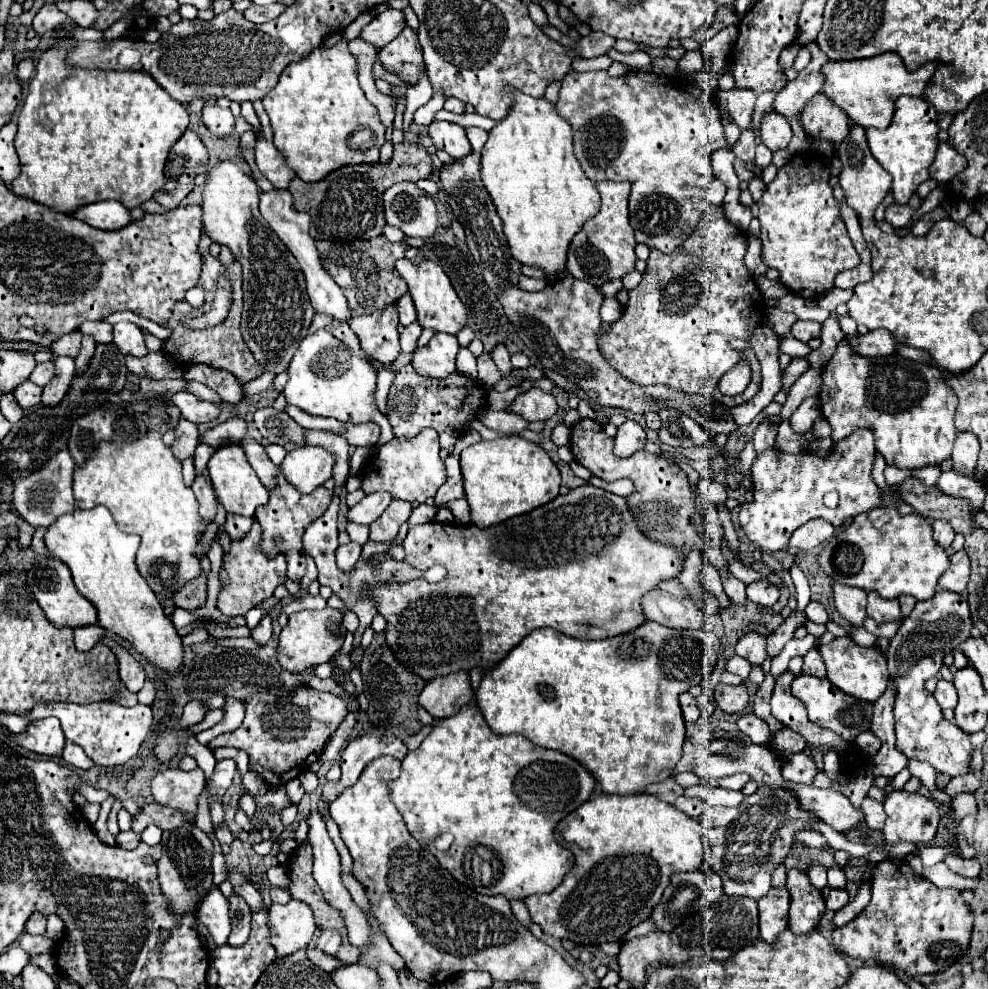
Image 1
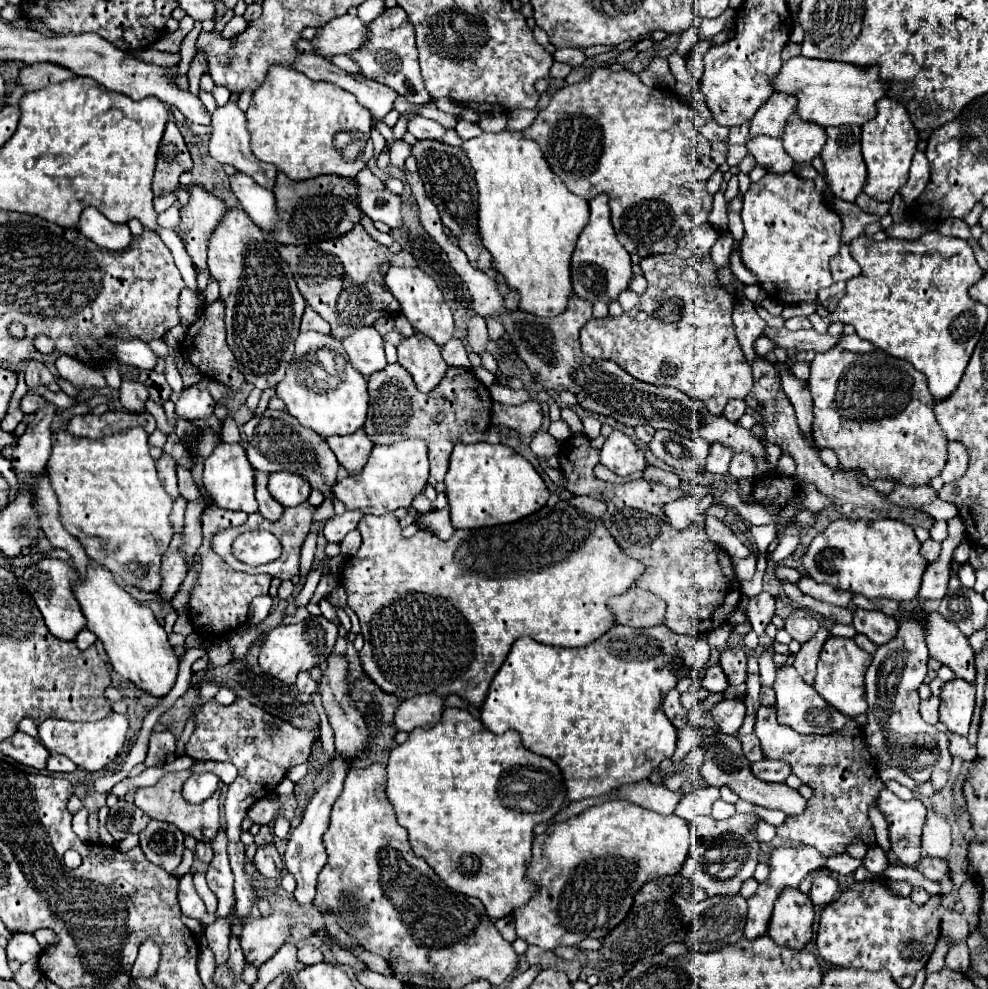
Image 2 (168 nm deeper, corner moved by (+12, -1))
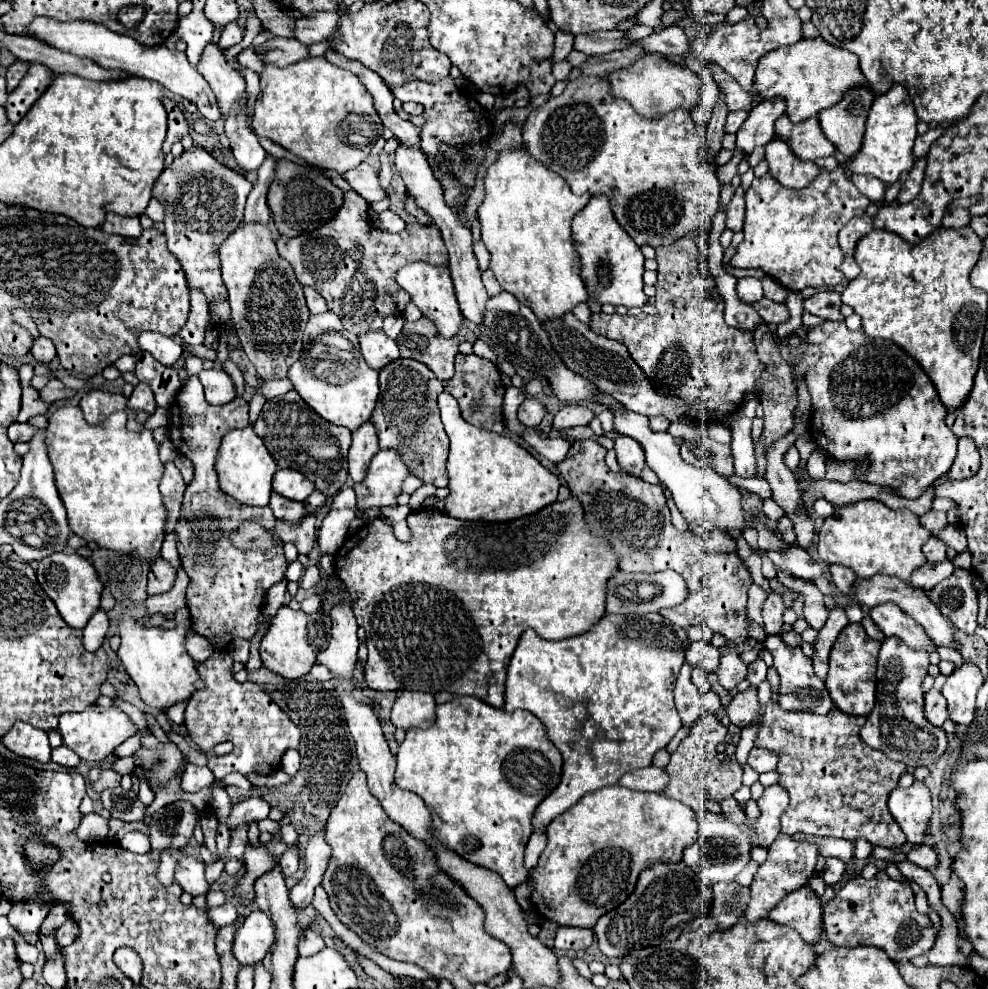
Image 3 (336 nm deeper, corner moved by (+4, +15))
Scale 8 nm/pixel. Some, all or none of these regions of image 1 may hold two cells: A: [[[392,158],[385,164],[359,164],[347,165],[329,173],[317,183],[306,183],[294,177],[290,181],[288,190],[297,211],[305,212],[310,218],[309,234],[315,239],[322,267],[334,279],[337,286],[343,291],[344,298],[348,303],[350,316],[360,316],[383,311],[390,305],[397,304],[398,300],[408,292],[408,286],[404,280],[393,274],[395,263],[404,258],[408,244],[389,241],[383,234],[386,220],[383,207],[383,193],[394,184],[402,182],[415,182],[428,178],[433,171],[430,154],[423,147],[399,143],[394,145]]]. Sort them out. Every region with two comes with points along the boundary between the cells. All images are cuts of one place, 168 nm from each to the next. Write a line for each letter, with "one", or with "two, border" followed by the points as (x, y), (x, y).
A: two, border (383, 234), (341, 244), (323, 239), (315, 240)

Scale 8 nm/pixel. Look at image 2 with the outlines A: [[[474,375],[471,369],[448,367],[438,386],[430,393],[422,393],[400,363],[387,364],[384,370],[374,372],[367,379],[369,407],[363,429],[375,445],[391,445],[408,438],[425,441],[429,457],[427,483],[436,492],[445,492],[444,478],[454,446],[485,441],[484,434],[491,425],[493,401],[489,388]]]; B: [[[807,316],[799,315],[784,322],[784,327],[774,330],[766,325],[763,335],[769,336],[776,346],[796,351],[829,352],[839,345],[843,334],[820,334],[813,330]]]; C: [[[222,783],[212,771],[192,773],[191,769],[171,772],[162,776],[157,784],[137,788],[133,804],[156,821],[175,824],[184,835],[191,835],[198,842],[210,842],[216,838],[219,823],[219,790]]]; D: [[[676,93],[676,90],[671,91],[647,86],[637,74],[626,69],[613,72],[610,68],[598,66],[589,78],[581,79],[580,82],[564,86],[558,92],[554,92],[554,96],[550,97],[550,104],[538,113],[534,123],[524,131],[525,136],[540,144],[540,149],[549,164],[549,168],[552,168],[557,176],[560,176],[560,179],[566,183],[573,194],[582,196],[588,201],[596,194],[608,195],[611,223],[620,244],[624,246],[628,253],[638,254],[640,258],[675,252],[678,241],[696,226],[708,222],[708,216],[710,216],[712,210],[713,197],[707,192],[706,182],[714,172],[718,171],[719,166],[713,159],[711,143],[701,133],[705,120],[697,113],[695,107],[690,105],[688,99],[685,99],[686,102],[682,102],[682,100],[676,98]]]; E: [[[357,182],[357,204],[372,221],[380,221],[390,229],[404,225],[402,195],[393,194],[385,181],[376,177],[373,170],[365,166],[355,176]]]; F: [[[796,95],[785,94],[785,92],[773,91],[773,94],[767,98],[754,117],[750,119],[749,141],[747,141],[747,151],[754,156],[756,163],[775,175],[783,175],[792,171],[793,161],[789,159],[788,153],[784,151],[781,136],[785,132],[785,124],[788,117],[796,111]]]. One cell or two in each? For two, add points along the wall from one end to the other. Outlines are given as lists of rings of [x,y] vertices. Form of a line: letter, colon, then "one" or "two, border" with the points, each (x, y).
A: one
B: two, border (784, 327), (789, 330), (811, 327)
C: two, border (192, 773), (182, 784), (181, 789), (187, 801), (202, 803), (218, 792)
D: one
E: one
F: two, border (780, 138), (760, 134), (749, 139)

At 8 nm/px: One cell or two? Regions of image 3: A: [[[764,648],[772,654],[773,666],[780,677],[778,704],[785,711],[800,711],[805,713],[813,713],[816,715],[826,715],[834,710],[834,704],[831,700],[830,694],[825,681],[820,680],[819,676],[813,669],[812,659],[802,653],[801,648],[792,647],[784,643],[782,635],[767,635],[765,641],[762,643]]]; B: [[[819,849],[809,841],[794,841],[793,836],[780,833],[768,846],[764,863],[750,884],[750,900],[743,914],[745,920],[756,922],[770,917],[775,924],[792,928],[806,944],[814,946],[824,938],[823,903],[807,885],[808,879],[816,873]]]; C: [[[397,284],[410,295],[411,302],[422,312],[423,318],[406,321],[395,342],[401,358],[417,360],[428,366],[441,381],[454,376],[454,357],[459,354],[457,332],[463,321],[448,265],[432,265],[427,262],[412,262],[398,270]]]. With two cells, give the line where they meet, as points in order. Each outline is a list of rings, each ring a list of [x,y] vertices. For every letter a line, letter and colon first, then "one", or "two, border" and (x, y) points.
A: one
B: two, border (806, 885), (804, 884), (788, 893), (767, 914), (768, 916)
C: two, border (423, 317), (429, 319), (443, 337), (456, 336)

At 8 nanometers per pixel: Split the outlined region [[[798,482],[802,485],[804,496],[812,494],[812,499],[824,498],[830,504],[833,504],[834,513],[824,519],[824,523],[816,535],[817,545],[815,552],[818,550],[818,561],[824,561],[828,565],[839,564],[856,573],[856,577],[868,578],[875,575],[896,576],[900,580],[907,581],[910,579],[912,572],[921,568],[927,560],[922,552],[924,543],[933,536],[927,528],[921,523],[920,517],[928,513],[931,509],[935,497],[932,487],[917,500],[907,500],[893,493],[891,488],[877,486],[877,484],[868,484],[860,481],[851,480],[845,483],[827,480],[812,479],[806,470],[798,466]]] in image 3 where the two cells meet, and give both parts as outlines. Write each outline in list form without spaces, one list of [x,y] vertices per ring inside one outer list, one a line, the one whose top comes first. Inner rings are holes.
[[[798,466],[798,482],[802,485],[804,496],[812,494],[812,499],[824,498],[834,507],[844,507],[849,504],[856,504],[862,500],[876,500],[891,508],[891,510],[905,509],[914,512],[919,517],[924,517],[931,509],[935,497],[932,487],[917,500],[907,500],[893,493],[891,488],[868,484],[851,480],[845,483],[827,480],[812,479],[806,470]]]
[[[862,500],[856,504],[835,507],[834,513],[824,519],[816,535],[818,561],[828,565],[839,564],[856,573],[856,577],[875,575],[910,579],[912,572],[927,560],[922,552],[924,543],[933,536],[921,523],[920,517],[905,509],[891,510],[876,500]]]

